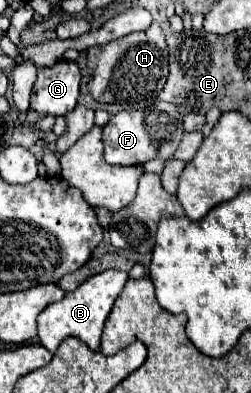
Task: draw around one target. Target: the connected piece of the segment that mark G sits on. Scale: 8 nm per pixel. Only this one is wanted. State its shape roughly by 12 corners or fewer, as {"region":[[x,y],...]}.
{"region":[[60,59],[38,67],[30,109],[66,115],[76,107],[80,69]]}

